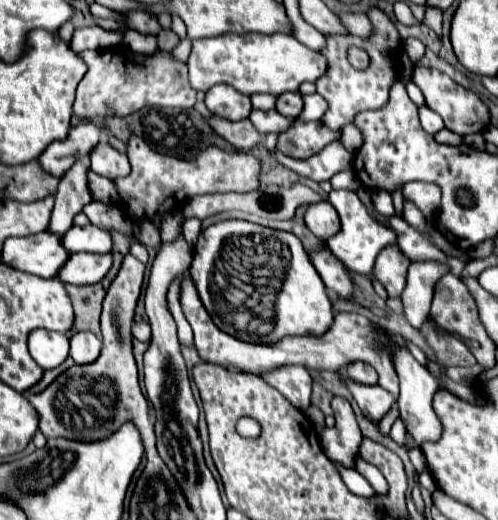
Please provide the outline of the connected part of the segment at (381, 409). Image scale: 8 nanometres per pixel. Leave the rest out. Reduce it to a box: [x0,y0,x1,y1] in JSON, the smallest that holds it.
[341,374,395,420]

